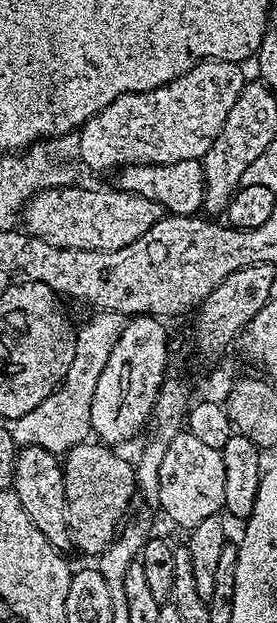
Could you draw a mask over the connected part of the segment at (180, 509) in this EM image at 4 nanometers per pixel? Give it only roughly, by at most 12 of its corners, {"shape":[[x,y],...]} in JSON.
{"shape":[[173,436],[159,473],[161,508],[190,528],[223,510],[220,451]]}

